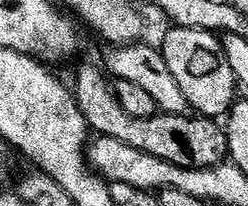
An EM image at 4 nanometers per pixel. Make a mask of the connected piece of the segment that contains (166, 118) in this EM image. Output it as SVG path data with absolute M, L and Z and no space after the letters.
M97 66L79 67L77 88L75 86L77 104L94 135L120 140L123 144L128 144L130 148L139 148L139 152L147 152L147 156L167 160L167 164L175 164L184 170L213 168L222 165L228 159L229 145L224 125L220 121L204 116L160 112L153 118L127 116L127 112L117 100L110 79L103 73L102 67Z

